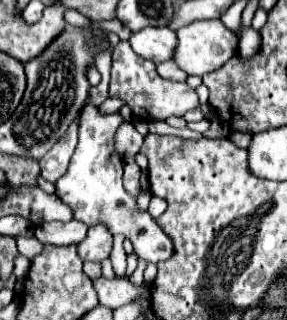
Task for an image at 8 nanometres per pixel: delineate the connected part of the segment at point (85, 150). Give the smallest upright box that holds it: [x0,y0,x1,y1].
[56,104,172,264]

